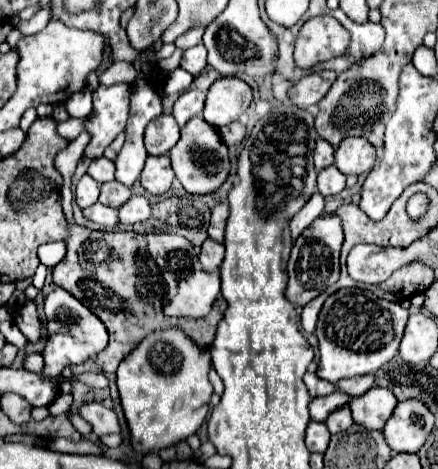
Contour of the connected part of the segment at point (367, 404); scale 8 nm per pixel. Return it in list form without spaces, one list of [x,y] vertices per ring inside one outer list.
[[[374,386],[360,398],[352,398],[350,410],[356,424],[372,430],[382,430],[396,404],[398,402],[388,388]]]

